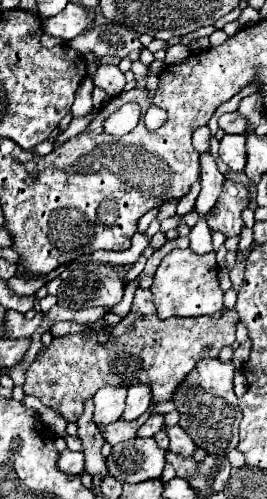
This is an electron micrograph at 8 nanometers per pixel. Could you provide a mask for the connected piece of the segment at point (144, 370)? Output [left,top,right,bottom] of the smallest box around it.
[24,288,238,422]

